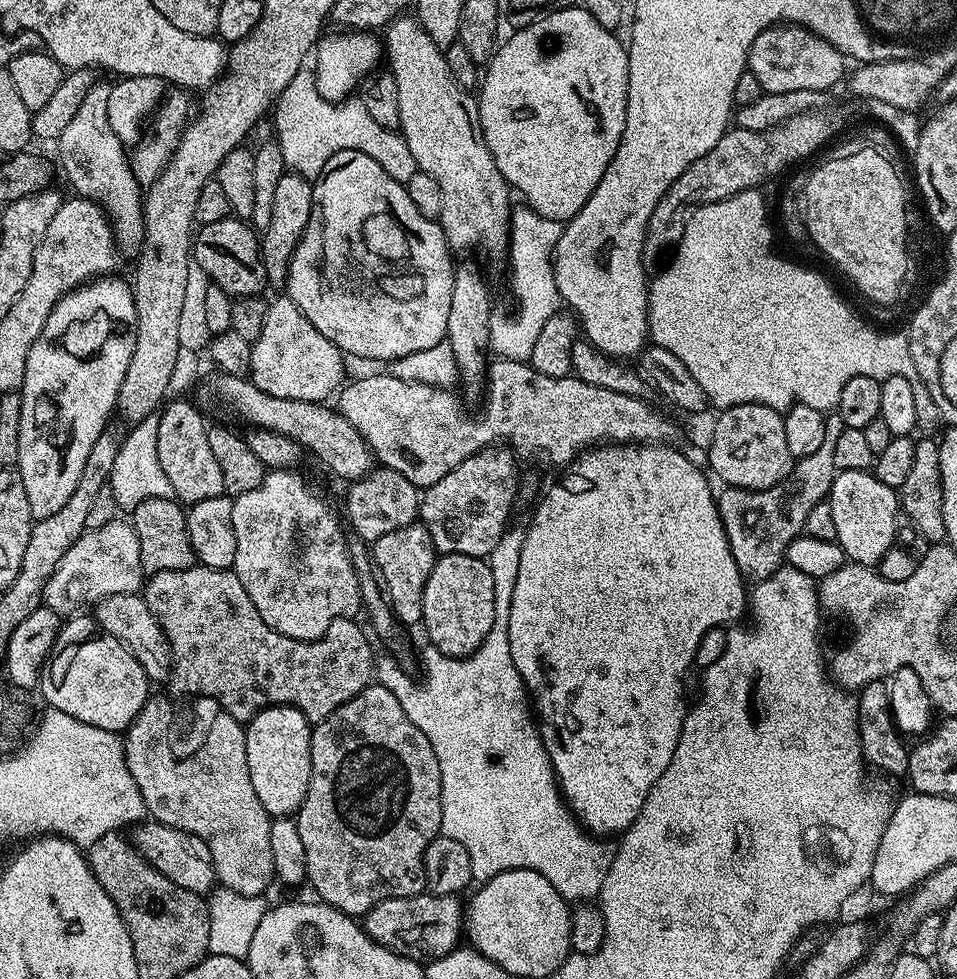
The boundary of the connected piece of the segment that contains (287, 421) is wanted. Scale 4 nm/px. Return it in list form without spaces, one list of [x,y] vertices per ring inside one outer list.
[[[227,374],[217,375],[216,380],[216,396],[224,404],[229,404],[242,419],[252,428],[265,428],[271,432],[278,434],[286,434],[286,438],[297,440],[300,447],[312,452],[343,482],[351,482],[361,480],[367,476],[374,467],[374,457],[368,444],[362,438],[362,434],[358,434],[358,430],[354,430],[354,426],[350,426],[350,422],[346,422],[346,418],[335,407],[327,408],[329,405],[324,402],[315,400],[295,400],[294,398],[274,398],[270,394],[266,394],[266,390],[258,390],[258,386],[254,386],[254,382],[250,378],[242,376],[229,376]]]

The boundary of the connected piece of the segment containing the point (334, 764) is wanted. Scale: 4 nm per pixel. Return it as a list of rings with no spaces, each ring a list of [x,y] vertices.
[[[369,684],[313,727],[310,754],[310,786],[294,819],[306,850],[307,883],[320,895],[317,897],[339,912],[360,918],[378,902],[421,895],[426,846],[441,835],[442,778],[434,746],[406,718],[398,698],[386,686]]]

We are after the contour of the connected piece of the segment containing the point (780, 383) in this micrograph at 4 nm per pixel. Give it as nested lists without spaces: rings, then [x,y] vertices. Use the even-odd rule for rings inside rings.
[[[748,189],[732,195],[728,199],[719,200],[718,203],[707,204],[692,212],[691,218],[687,222],[686,230],[683,231],[683,238],[674,249],[672,261],[668,267],[661,272],[660,277],[656,277],[649,285],[648,293],[648,335],[651,343],[665,350],[670,350],[671,354],[683,363],[695,381],[708,380],[708,376],[700,376],[700,368],[704,372],[720,372],[712,384],[716,388],[724,388],[724,392],[716,392],[720,400],[732,400],[736,392],[728,392],[728,388],[740,388],[740,384],[748,384],[748,392],[740,392],[740,396],[752,396],[752,404],[765,404],[778,413],[785,413],[794,404],[805,404],[814,410],[825,414],[831,413],[835,409],[838,398],[842,398],[842,386],[850,382],[850,378],[865,376],[882,381],[891,376],[912,380],[916,367],[914,358],[910,354],[907,335],[896,332],[875,332],[868,324],[863,324],[854,313],[848,309],[848,304],[832,289],[832,284],[824,276],[819,276],[812,268],[803,268],[800,264],[795,264],[792,260],[783,260],[776,253],[774,246],[774,232],[768,216],[768,204],[761,195],[759,189]],[[884,344],[892,344],[892,368],[884,368]]]

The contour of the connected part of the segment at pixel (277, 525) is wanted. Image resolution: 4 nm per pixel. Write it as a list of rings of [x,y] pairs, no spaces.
[[[277,468],[269,471],[264,477],[264,481],[254,490],[246,490],[246,494],[233,499],[233,526],[234,538],[237,539],[237,552],[234,554],[232,568],[235,571],[238,582],[246,586],[246,594],[250,594],[250,602],[254,602],[254,610],[262,614],[262,622],[270,626],[278,634],[286,634],[286,638],[295,640],[318,640],[330,630],[330,626],[335,620],[355,617],[361,611],[360,587],[358,586],[358,574],[354,570],[352,555],[348,552],[349,541],[344,540],[344,532],[340,529],[340,520],[336,517],[336,512],[299,476],[299,471],[287,468]]]

